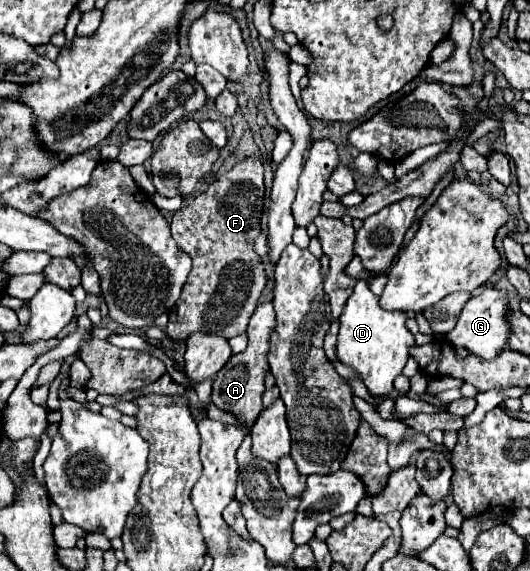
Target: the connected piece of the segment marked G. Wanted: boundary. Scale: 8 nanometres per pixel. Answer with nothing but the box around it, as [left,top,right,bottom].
[447,288,507,360]

